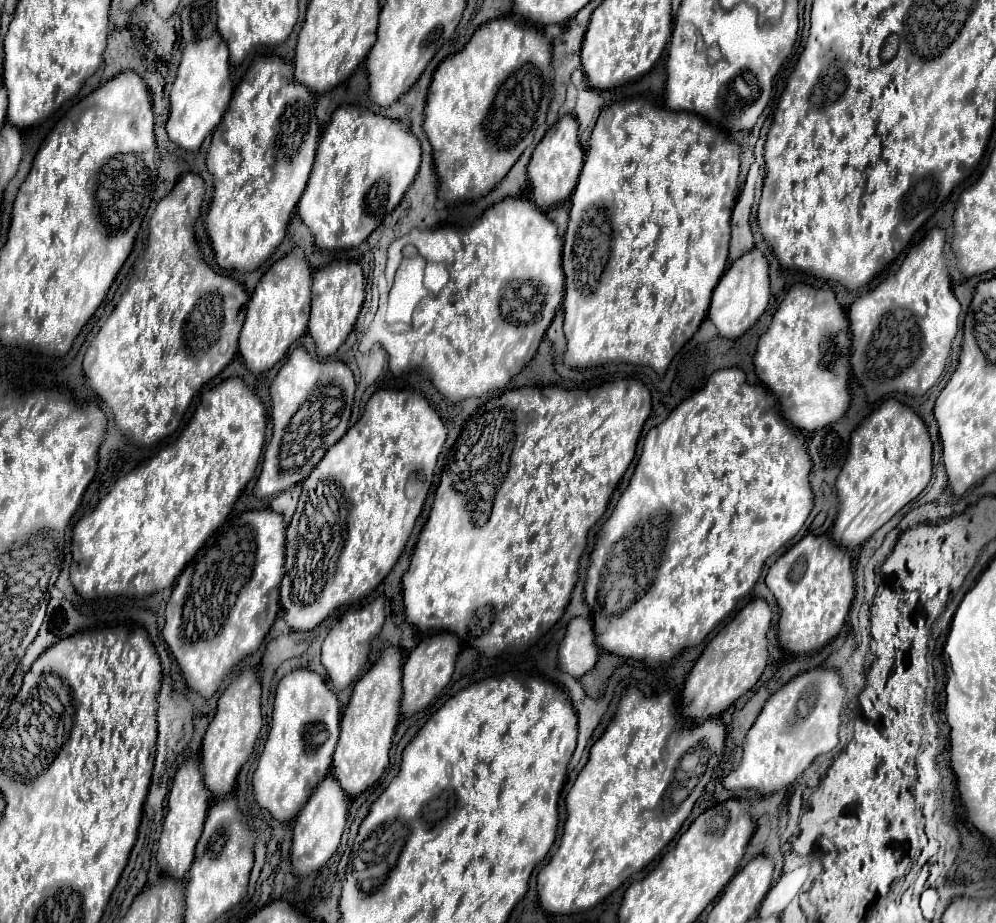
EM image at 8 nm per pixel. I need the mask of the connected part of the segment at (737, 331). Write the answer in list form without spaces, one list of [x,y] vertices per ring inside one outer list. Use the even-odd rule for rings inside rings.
[[[751,249],[743,253],[739,261],[733,261],[727,273],[721,277],[711,297],[709,317],[721,337],[737,339],[755,325],[755,321],[767,309],[767,303],[769,303],[769,263],[759,249]]]

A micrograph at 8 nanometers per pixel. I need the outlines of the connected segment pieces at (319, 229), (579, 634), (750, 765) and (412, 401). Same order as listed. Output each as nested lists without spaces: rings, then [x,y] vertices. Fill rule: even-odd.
[[[357,103],[337,107],[337,111],[331,115],[325,133],[321,135],[307,189],[303,191],[303,197],[297,205],[297,213],[311,229],[315,245],[325,251],[359,247],[371,235],[371,231],[379,227],[381,221],[399,205],[405,191],[413,185],[417,177],[419,163],[421,145],[405,123],[377,115]]]
[[[575,617],[569,623],[567,635],[559,647],[561,671],[573,677],[581,677],[595,667],[597,657],[599,657],[599,647],[595,641],[593,621],[585,617]]]
[[[815,667],[775,691],[757,721],[745,735],[741,765],[723,779],[725,789],[755,789],[763,795],[789,787],[817,755],[829,753],[837,745],[845,683],[835,669]]]
[[[381,389],[381,391],[373,393],[373,397],[367,401],[365,413],[361,415],[361,419],[335,445],[331,445],[331,449],[327,449],[327,453],[323,455],[323,461],[319,461],[319,465],[311,471],[311,475],[303,483],[297,511],[293,515],[291,525],[287,527],[287,543],[285,543],[287,561],[285,561],[285,577],[281,583],[281,607],[285,611],[285,621],[291,629],[295,629],[295,631],[315,629],[331,611],[335,611],[337,607],[341,607],[349,601],[359,601],[361,597],[369,595],[387,577],[387,573],[397,563],[397,559],[399,559],[399,555],[401,555],[401,551],[403,551],[403,547],[405,547],[405,543],[415,527],[417,517],[421,515],[423,501],[425,501],[427,491],[429,491],[431,481],[433,481],[433,469],[435,469],[435,463],[437,463],[437,457],[441,453],[445,439],[447,439],[447,427],[443,425],[437,411],[433,409],[433,405],[425,399],[425,395],[419,389],[405,389],[405,391]]]

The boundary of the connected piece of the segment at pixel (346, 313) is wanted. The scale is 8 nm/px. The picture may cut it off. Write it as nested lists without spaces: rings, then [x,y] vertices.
[[[333,261],[315,271],[313,277],[313,299],[311,299],[311,319],[309,335],[315,339],[317,353],[321,357],[333,355],[353,329],[357,315],[365,299],[365,279],[361,265],[355,261]]]

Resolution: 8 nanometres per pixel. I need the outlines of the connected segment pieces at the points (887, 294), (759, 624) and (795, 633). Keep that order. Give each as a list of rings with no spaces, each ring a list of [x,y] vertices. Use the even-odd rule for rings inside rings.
[[[935,227],[907,253],[899,271],[891,273],[849,307],[853,333],[851,367],[871,403],[891,391],[923,395],[935,385],[945,369],[951,341],[957,333],[961,305],[951,289],[943,249],[945,231]]]
[[[753,599],[751,603],[747,603],[705,647],[705,651],[701,653],[699,661],[693,665],[685,687],[683,687],[683,713],[687,717],[693,717],[697,721],[703,721],[707,717],[715,717],[719,713],[723,713],[727,707],[731,707],[741,695],[745,695],[761,677],[761,673],[765,671],[767,665],[767,657],[769,657],[769,633],[771,627],[771,609],[763,599]]]
[[[805,535],[769,569],[765,579],[781,609],[779,641],[793,653],[809,653],[829,643],[843,627],[855,597],[851,555],[825,535]]]

